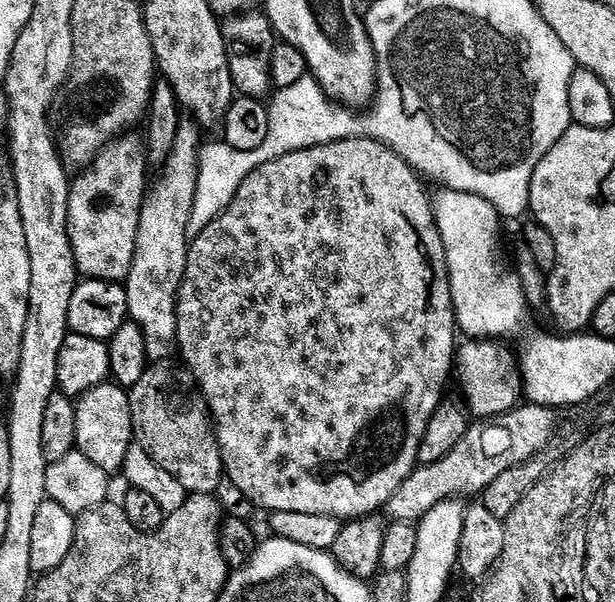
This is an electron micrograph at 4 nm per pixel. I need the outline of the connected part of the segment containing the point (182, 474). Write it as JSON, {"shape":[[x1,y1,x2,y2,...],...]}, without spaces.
{"shape":[[152,364,132,387,128,399,132,409,132,428,144,449,152,453,152,459,166,468,185,488,188,494,216,494,220,481,225,481,224,458,216,442,216,431,210,421,208,402,193,385,194,379,187,369,179,365]]}

